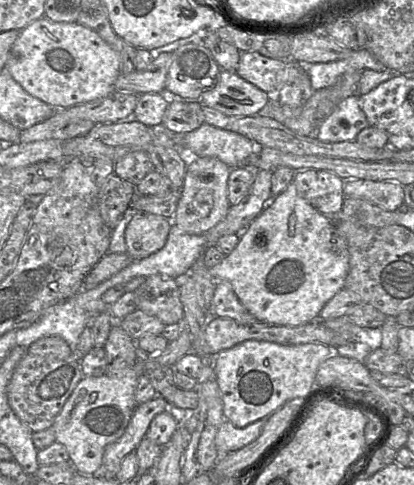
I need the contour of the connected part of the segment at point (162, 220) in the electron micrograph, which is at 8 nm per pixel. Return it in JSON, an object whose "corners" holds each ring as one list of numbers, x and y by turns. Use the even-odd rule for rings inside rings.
{"corners":[[133,213,126,230,127,253,134,260,145,259,164,247,171,219,150,213]]}

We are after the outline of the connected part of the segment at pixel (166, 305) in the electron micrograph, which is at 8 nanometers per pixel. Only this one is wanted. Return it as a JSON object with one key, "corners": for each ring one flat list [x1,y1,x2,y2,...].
{"corners":[[152,275,135,291,137,309,157,317,163,324,181,323,184,310,175,279]]}

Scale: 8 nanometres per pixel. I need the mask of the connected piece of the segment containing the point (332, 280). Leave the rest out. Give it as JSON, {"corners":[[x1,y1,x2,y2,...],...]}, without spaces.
{"corners":[[292,182,283,192,276,196,271,206,265,208,261,214,238,235,240,237,240,242,232,253,227,255,220,264,209,270,211,276,216,281,227,281,232,285,232,288,243,306,255,316,259,322,278,326,300,326,315,321,319,319,319,314,324,305,345,287,346,278,349,272,349,252,345,238,339,234,334,220,330,216,316,210,315,207,303,199]]}

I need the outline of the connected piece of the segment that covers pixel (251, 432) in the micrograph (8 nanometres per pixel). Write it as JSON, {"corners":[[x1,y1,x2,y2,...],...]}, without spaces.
{"corners":[[225,419,221,423,215,436,215,445,219,458,228,452,238,450,255,440,261,433,266,419,257,420,245,427,239,428]]}

